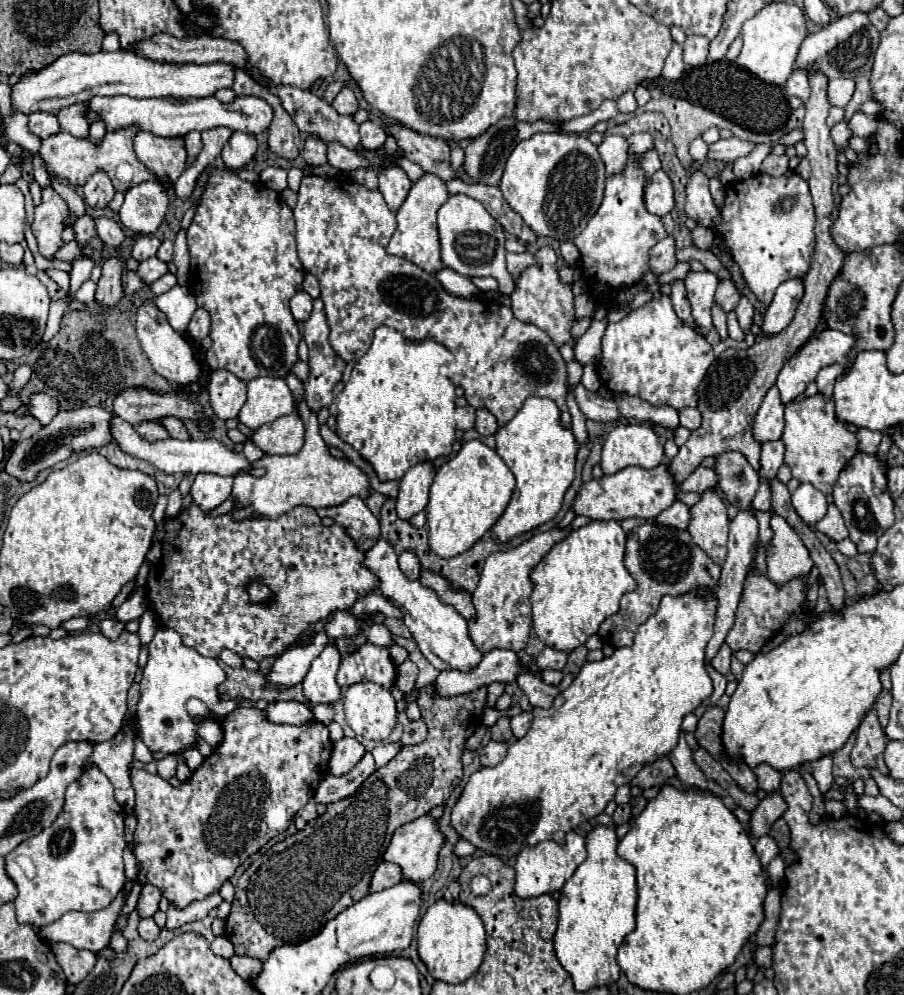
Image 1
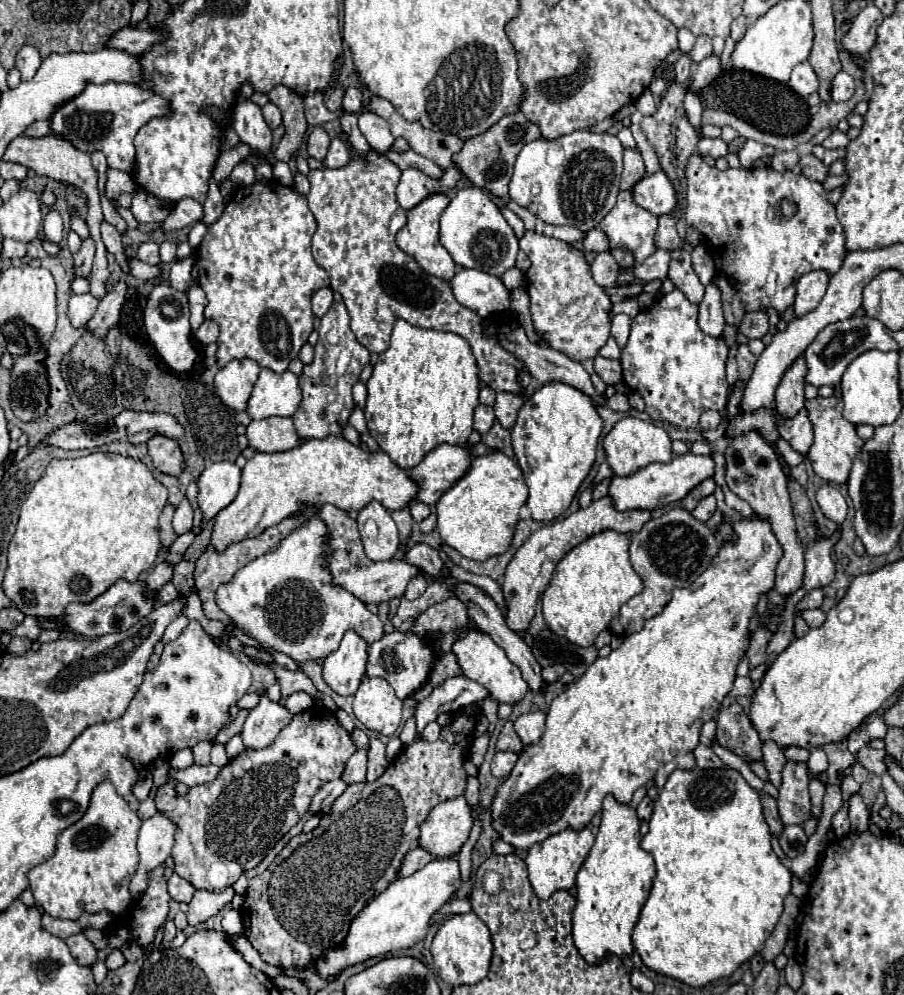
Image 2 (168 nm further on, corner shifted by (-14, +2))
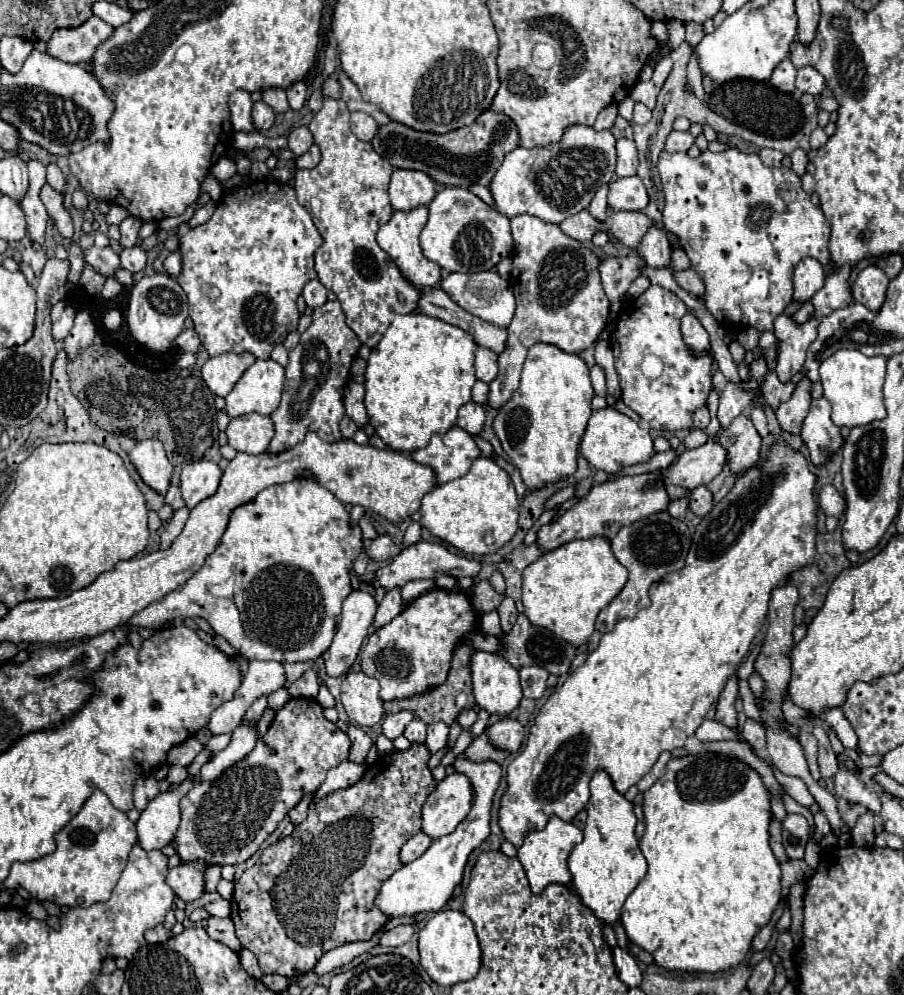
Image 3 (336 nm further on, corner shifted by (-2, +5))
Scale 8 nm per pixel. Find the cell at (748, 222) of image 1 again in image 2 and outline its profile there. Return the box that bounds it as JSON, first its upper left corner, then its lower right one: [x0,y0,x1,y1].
[686,155,846,313]

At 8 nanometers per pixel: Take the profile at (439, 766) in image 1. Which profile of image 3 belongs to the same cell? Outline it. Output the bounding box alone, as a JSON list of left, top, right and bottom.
[230,744,438,978]

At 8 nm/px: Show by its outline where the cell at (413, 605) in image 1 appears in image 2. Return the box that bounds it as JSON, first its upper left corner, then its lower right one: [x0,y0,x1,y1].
[452,627,528,705]

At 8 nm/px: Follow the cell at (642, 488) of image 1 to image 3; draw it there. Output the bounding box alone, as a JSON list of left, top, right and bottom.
[662,440,726,490]

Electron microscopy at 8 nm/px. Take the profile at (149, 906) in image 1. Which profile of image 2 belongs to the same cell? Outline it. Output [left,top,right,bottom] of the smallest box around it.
[168,873,194,903]

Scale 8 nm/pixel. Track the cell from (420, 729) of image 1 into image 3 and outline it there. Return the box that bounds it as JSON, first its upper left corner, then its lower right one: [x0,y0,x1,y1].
[404,718,426,744]

